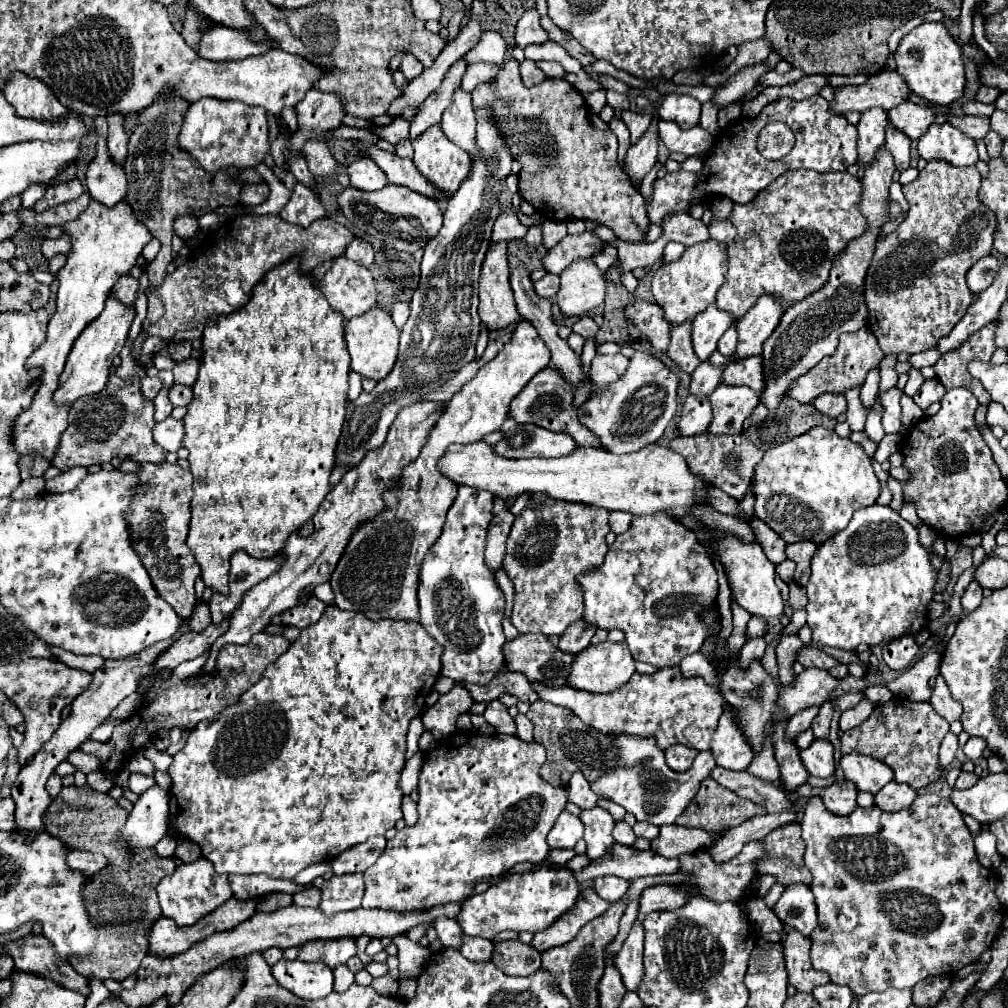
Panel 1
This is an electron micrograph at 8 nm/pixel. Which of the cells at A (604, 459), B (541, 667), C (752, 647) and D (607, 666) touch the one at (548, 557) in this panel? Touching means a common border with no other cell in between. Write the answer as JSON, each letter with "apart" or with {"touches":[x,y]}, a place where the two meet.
{"A":{"touches":[580,501]},"B":{"touches":[535,632]},"C":"apart","D":"apart"}

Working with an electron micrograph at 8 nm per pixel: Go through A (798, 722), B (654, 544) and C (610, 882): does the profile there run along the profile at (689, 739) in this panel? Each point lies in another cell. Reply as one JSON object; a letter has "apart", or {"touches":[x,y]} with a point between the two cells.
{"A":"apart","B":{"touches":[667,666]},"C":"apart"}

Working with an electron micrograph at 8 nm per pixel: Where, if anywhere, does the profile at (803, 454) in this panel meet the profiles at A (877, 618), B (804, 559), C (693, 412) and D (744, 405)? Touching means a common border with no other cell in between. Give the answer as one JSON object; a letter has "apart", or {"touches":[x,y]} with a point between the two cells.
{"A":{"touches":[848,523]},"B":{"touches":[803,539]},"C":"apart","D":"apart"}

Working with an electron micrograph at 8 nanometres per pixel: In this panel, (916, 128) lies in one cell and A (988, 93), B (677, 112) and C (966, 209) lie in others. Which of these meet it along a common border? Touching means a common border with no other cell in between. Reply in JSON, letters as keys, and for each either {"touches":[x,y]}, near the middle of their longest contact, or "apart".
{"A":"apart","B":"apart","C":"apart"}

